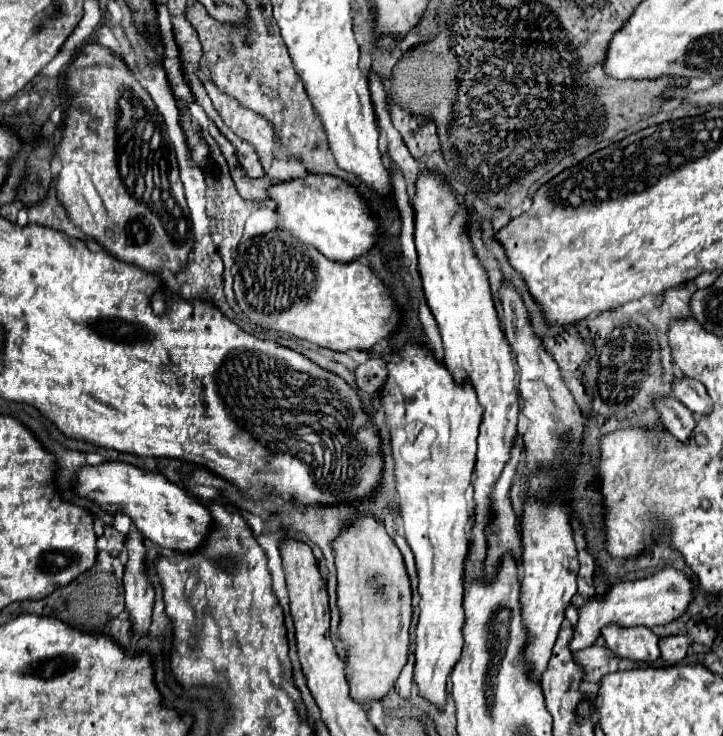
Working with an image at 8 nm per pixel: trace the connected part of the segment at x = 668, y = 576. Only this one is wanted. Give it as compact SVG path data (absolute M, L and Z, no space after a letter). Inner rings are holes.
M666 568L662 572L656 572L648 578L634 580L634 582L620 582L616 586L610 586L600 598L592 596L584 602L584 606L578 608L578 622L574 626L574 638L570 640L570 650L584 650L590 648L602 634L602 628L606 624L618 624L618 626L656 626L656 624L668 624L676 620L692 600L692 584L690 580L674 568Z

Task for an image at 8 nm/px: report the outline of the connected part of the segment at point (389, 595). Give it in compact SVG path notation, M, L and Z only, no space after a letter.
M352 516L344 524L342 532L332 540L332 550L336 556L336 570L338 570L338 610L340 610L340 624L338 624L338 638L344 644L346 652L346 670L350 682L350 696L364 710L370 710L372 702L380 702L386 694L390 694L396 686L396 680L406 666L408 650L410 650L410 620L412 620L412 588L410 578L404 566L404 558L388 536L384 524L376 516Z

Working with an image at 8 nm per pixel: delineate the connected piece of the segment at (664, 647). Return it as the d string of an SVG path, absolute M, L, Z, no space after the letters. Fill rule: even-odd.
M668 636L660 640L660 658L668 664L674 666L678 662L682 662L688 656L688 638L686 636Z

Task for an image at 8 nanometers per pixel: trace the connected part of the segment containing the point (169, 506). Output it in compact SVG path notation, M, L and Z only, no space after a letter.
M104 460L98 466L82 466L76 472L74 494L96 502L112 516L118 512L130 516L132 524L140 528L144 538L160 544L166 550L194 552L204 542L212 524L208 508L198 498L188 496L162 474L152 474L120 460Z

